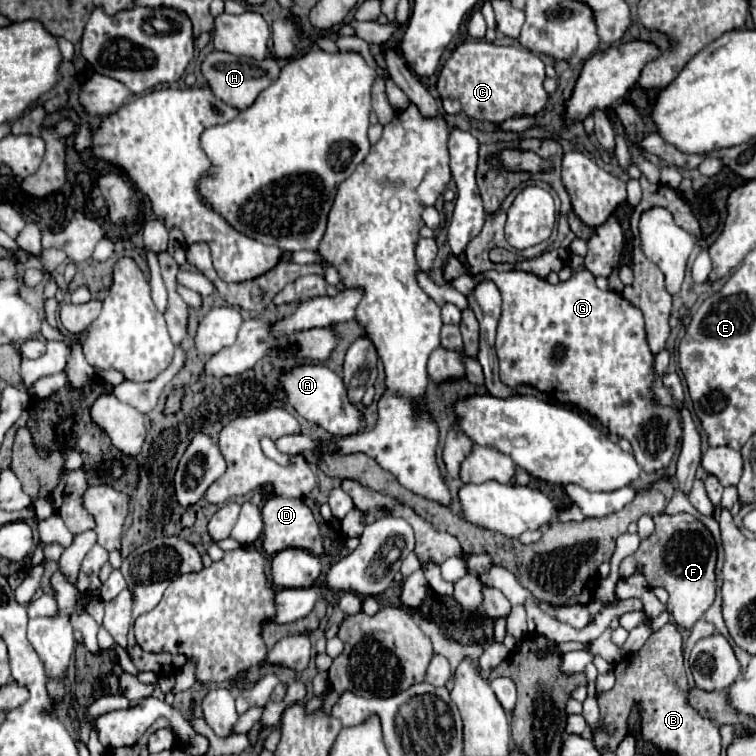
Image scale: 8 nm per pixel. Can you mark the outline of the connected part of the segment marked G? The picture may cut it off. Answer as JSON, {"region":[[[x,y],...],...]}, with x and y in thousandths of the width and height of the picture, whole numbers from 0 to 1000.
{"region":[[[766,357],[758,362],[755,370],[739,373],[737,378],[726,376],[724,370],[700,362],[700,360],[642,360],[631,365],[607,365],[597,370],[597,378],[610,389],[620,389],[628,381],[634,368],[652,370],[665,392],[665,415],[657,431],[657,474],[660,474],[660,492],[663,505],[681,513],[687,508],[708,511],[710,516],[721,519],[731,529],[742,534],[755,534],[771,545],[787,550],[808,574],[827,579],[837,590],[837,603],[845,611],[848,622],[864,627],[869,622],[880,622],[890,603],[901,595],[901,553],[898,553],[898,534],[877,537],[866,532],[861,521],[864,511],[864,479],[866,471],[861,468],[853,434],[851,434],[851,415],[832,402],[821,389],[806,384],[798,386],[787,378],[787,365],[779,357]]]}

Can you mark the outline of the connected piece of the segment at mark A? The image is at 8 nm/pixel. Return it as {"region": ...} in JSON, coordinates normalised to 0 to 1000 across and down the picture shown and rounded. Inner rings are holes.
{"region":[[[393,481],[374,492],[374,519],[382,534],[409,558],[422,561],[443,577],[462,577],[478,569],[478,542],[459,526],[459,516],[440,489],[430,481]]]}

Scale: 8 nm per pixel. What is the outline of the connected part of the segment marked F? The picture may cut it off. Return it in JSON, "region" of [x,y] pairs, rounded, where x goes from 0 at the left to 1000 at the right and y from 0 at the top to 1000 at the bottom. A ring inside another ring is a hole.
{"region":[[[872,680],[864,685],[866,690],[866,701],[858,712],[848,714],[848,722],[843,725],[843,730],[837,730],[835,735],[829,735],[821,749],[819,749],[819,762],[829,765],[845,746],[851,751],[851,757],[858,765],[861,775],[874,775],[885,783],[885,794],[882,794],[882,810],[890,815],[893,825],[898,833],[906,831],[917,831],[917,825],[938,807],[938,802],[946,794],[946,741],[948,741],[948,725],[946,725],[946,714],[940,709],[940,704],[914,680],[893,680],[893,683],[882,683],[882,680]]]}

